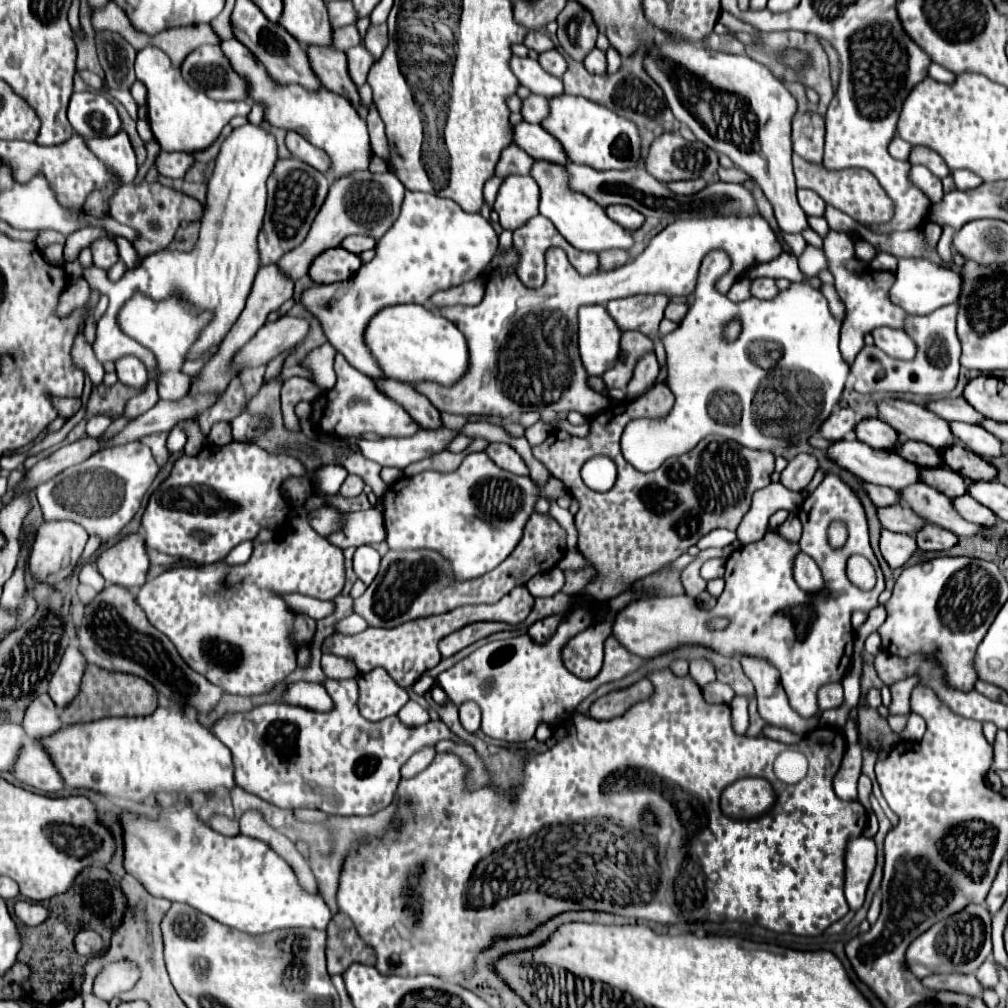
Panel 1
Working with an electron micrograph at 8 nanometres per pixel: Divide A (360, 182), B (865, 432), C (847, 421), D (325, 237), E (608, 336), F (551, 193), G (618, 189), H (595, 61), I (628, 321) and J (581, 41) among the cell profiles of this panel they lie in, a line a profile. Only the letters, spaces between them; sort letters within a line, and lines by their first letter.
A D
B
C
E
F
G
H
I
J

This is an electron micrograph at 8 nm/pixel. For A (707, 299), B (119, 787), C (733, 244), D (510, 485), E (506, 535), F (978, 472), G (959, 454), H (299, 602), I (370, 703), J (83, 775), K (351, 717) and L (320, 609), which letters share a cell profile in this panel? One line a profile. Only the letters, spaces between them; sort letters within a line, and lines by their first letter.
A
B J
C
D E
F G
H L
I
K

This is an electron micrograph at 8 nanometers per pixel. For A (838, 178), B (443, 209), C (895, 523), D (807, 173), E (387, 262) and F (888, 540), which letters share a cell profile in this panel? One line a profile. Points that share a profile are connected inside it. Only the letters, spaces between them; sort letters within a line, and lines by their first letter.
A D
B E
C
F

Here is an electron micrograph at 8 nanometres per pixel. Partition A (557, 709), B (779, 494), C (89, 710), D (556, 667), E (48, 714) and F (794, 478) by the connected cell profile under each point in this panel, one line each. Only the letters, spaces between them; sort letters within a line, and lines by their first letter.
A D
B
C
E
F

